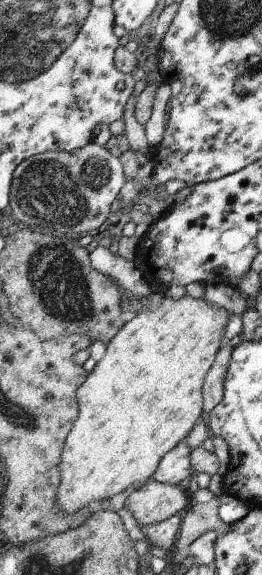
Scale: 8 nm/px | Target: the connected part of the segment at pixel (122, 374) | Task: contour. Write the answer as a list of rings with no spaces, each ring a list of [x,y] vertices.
[[[185,294],[179,299],[163,296],[161,305],[155,310],[144,309],[140,314],[130,317],[127,325],[123,326],[119,333],[109,341],[104,357],[97,362],[87,377],[87,381],[78,389],[79,417],[72,429],[72,435],[67,435],[68,447],[64,447],[64,487],[59,487],[60,499],[57,499],[65,514],[75,514],[88,505],[97,508],[97,504],[101,503],[103,499],[110,500],[114,495],[131,487],[135,481],[151,478],[158,469],[162,457],[172,451],[192,431],[200,413],[202,413],[202,383],[206,381],[206,377],[218,357],[220,343],[222,343],[222,331],[224,331],[231,315],[226,309],[207,302],[204,298],[194,298],[189,294]]]

